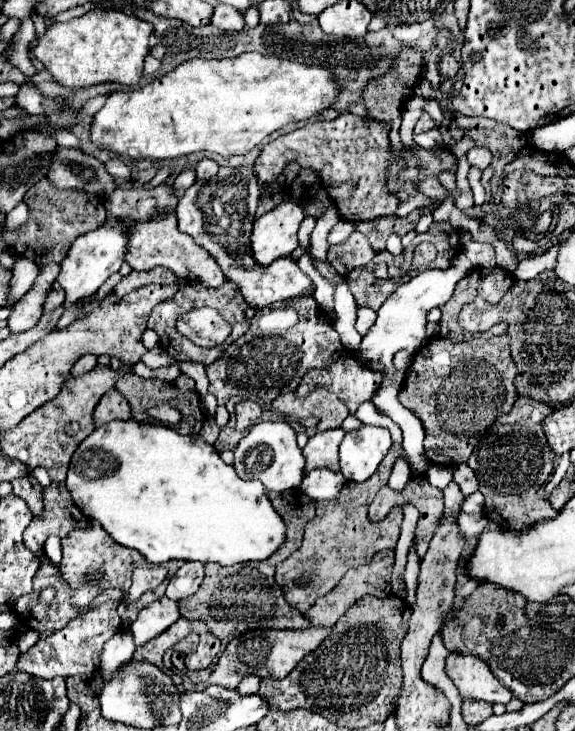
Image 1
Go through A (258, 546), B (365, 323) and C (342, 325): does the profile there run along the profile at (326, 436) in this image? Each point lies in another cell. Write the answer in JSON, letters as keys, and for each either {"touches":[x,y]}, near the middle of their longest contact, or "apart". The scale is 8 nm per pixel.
{"A":"apart","B":"apart","C":"apart"}

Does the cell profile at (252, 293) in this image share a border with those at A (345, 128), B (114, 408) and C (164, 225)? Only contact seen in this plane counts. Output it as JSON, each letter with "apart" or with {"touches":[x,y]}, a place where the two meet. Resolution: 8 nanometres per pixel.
{"A":{"touches":[257,177]},"B":"apart","C":{"touches":[201,246]}}

